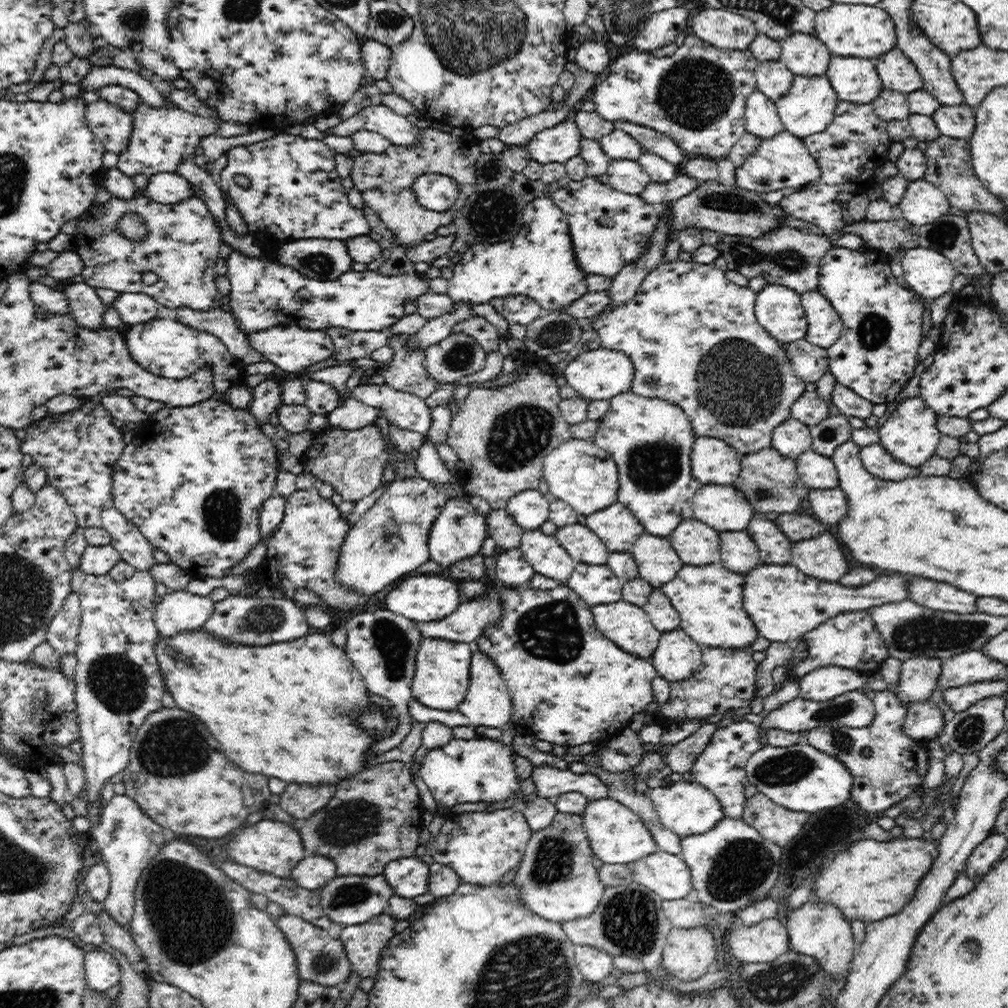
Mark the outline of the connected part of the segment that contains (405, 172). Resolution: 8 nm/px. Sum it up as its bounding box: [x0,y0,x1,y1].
[351,126,481,248]

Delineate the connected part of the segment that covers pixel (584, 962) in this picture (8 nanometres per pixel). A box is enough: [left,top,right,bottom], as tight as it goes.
[575,945,617,986]

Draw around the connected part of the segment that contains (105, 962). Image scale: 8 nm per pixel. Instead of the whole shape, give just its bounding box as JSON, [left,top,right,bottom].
[85,950,121,992]

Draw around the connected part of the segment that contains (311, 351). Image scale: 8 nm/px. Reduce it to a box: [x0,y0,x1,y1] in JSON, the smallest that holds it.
[247,327,334,375]

